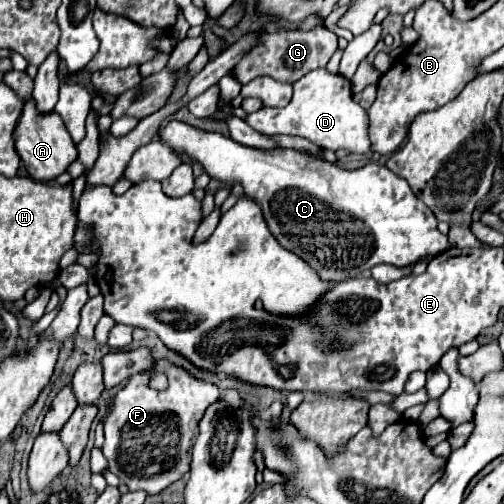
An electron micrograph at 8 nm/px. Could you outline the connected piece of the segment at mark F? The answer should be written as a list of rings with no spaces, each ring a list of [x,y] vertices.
[[[158,361],[156,369],[168,373],[168,389],[154,391],[146,387],[146,375],[132,377],[118,391],[112,409],[104,419],[106,439],[102,447],[104,457],[110,463],[108,469],[130,489],[138,489],[140,485],[148,491],[148,495],[160,493],[190,471],[190,449],[194,445],[194,437],[198,435],[198,421],[202,419],[202,413],[206,413],[206,409],[220,397],[216,385],[198,381],[168,361]]]

